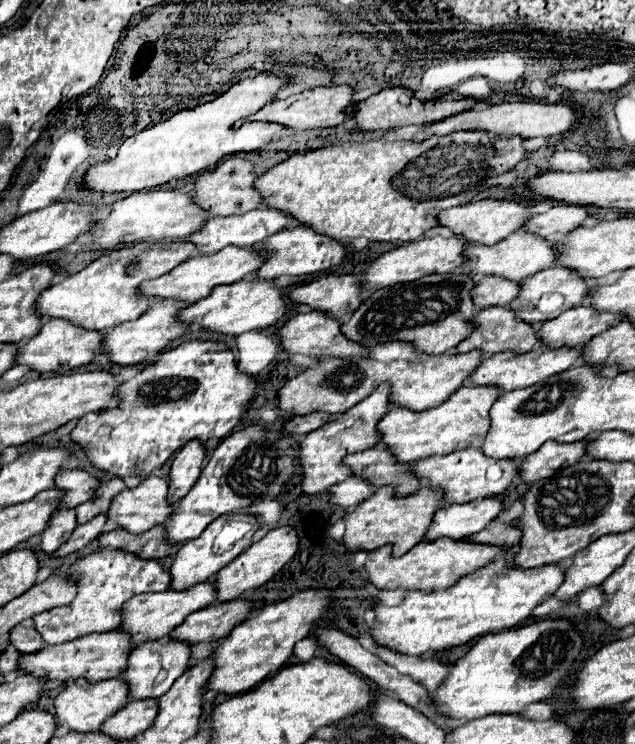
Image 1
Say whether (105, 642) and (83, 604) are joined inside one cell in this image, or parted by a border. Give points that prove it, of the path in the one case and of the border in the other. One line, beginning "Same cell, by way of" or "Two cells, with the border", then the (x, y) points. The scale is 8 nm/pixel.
Two cells, with the border (47, 644), (54, 646), (92, 633), (100, 634), (119, 630)

